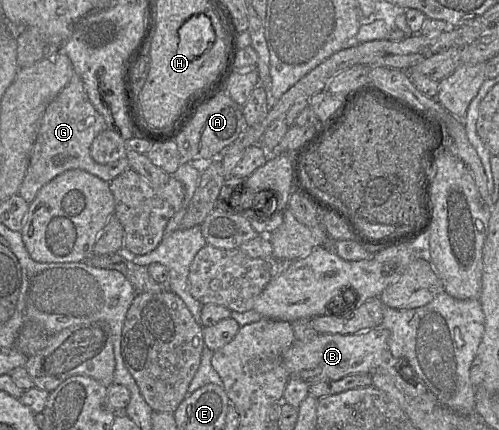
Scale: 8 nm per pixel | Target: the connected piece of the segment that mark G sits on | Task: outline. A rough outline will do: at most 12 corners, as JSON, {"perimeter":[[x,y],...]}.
{"perimeter":[[74,73],[44,112],[17,195],[30,204],[72,169],[108,183],[126,157],[98,164],[107,129]]}

